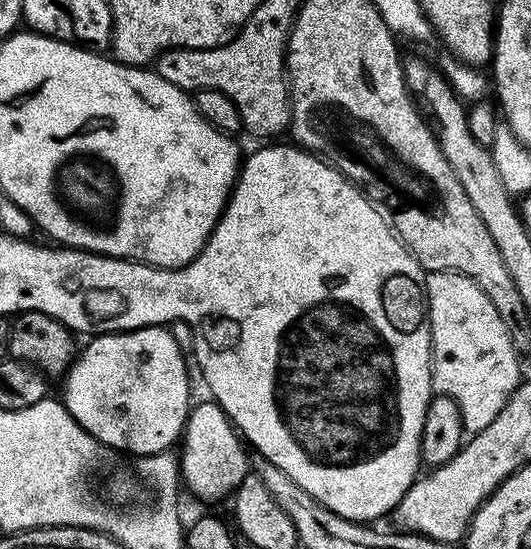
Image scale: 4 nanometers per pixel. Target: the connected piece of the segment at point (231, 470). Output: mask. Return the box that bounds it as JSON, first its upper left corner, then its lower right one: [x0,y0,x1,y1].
[178,402,250,500]

